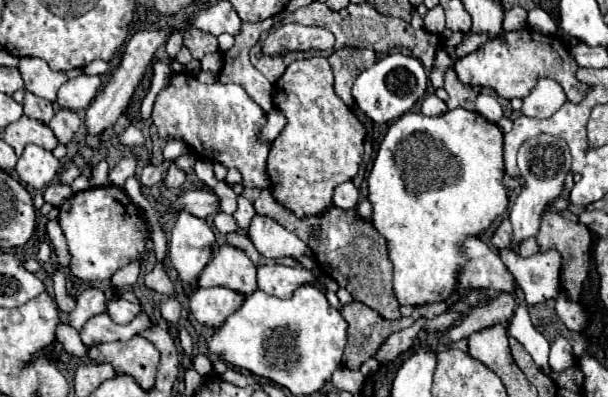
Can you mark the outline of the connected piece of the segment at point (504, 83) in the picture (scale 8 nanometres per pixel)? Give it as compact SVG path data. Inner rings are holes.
M523 28L519 32L505 32L503 38L487 40L479 46L479 50L463 56L455 64L455 74L459 76L459 82L469 86L481 86L491 88L499 98L513 100L513 98L525 98L531 94L531 88L535 88L537 80L547 76L559 82L569 98L569 102L579 104L583 96L589 92L589 84L583 84L575 78L575 70L579 68L573 56L569 54L567 46L563 44L561 52L557 52L553 44L553 36L539 34L531 28Z

